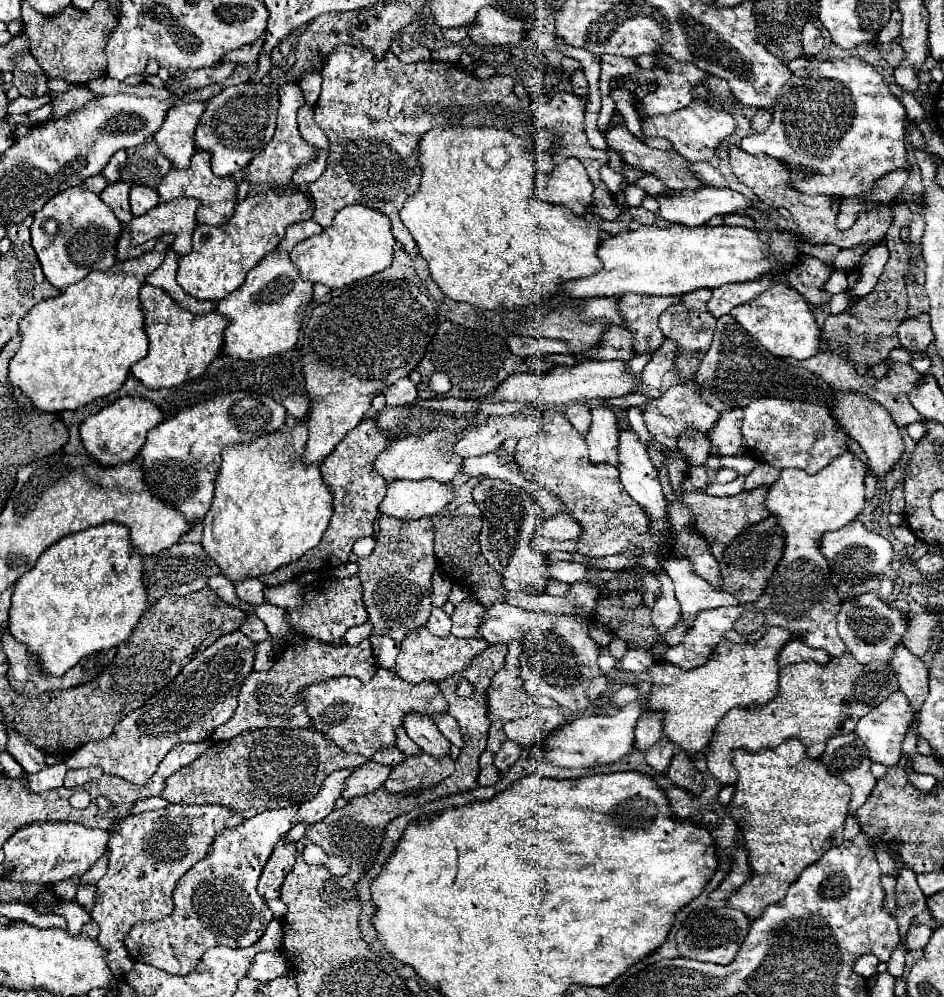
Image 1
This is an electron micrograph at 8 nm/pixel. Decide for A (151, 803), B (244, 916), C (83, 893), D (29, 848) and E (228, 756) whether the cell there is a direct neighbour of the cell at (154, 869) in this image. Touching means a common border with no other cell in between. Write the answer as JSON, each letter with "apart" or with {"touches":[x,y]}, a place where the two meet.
{"A":{"touches":[148,810]},"B":{"touches":[173,891]},"C":{"touches":[94,898]},"D":{"touches":[107,843]},"E":{"touches":[213,804]}}

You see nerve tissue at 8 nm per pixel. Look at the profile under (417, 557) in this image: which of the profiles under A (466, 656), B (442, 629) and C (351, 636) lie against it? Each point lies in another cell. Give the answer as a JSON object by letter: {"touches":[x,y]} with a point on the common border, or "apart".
{"A":{"touches":[412,630]},"B":{"touches":[428,616]},"C":{"touches":[372,625]}}

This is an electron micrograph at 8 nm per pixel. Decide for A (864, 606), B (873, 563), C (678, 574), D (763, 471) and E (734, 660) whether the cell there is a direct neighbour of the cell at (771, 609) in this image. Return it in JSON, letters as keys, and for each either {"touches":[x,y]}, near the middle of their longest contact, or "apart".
{"A":{"touches":[837,631]},"B":{"touches":[821,541]},"C":{"touches":[711,609]},"D":{"touches":[776,480]},"E":{"touches":[730,643]}}

